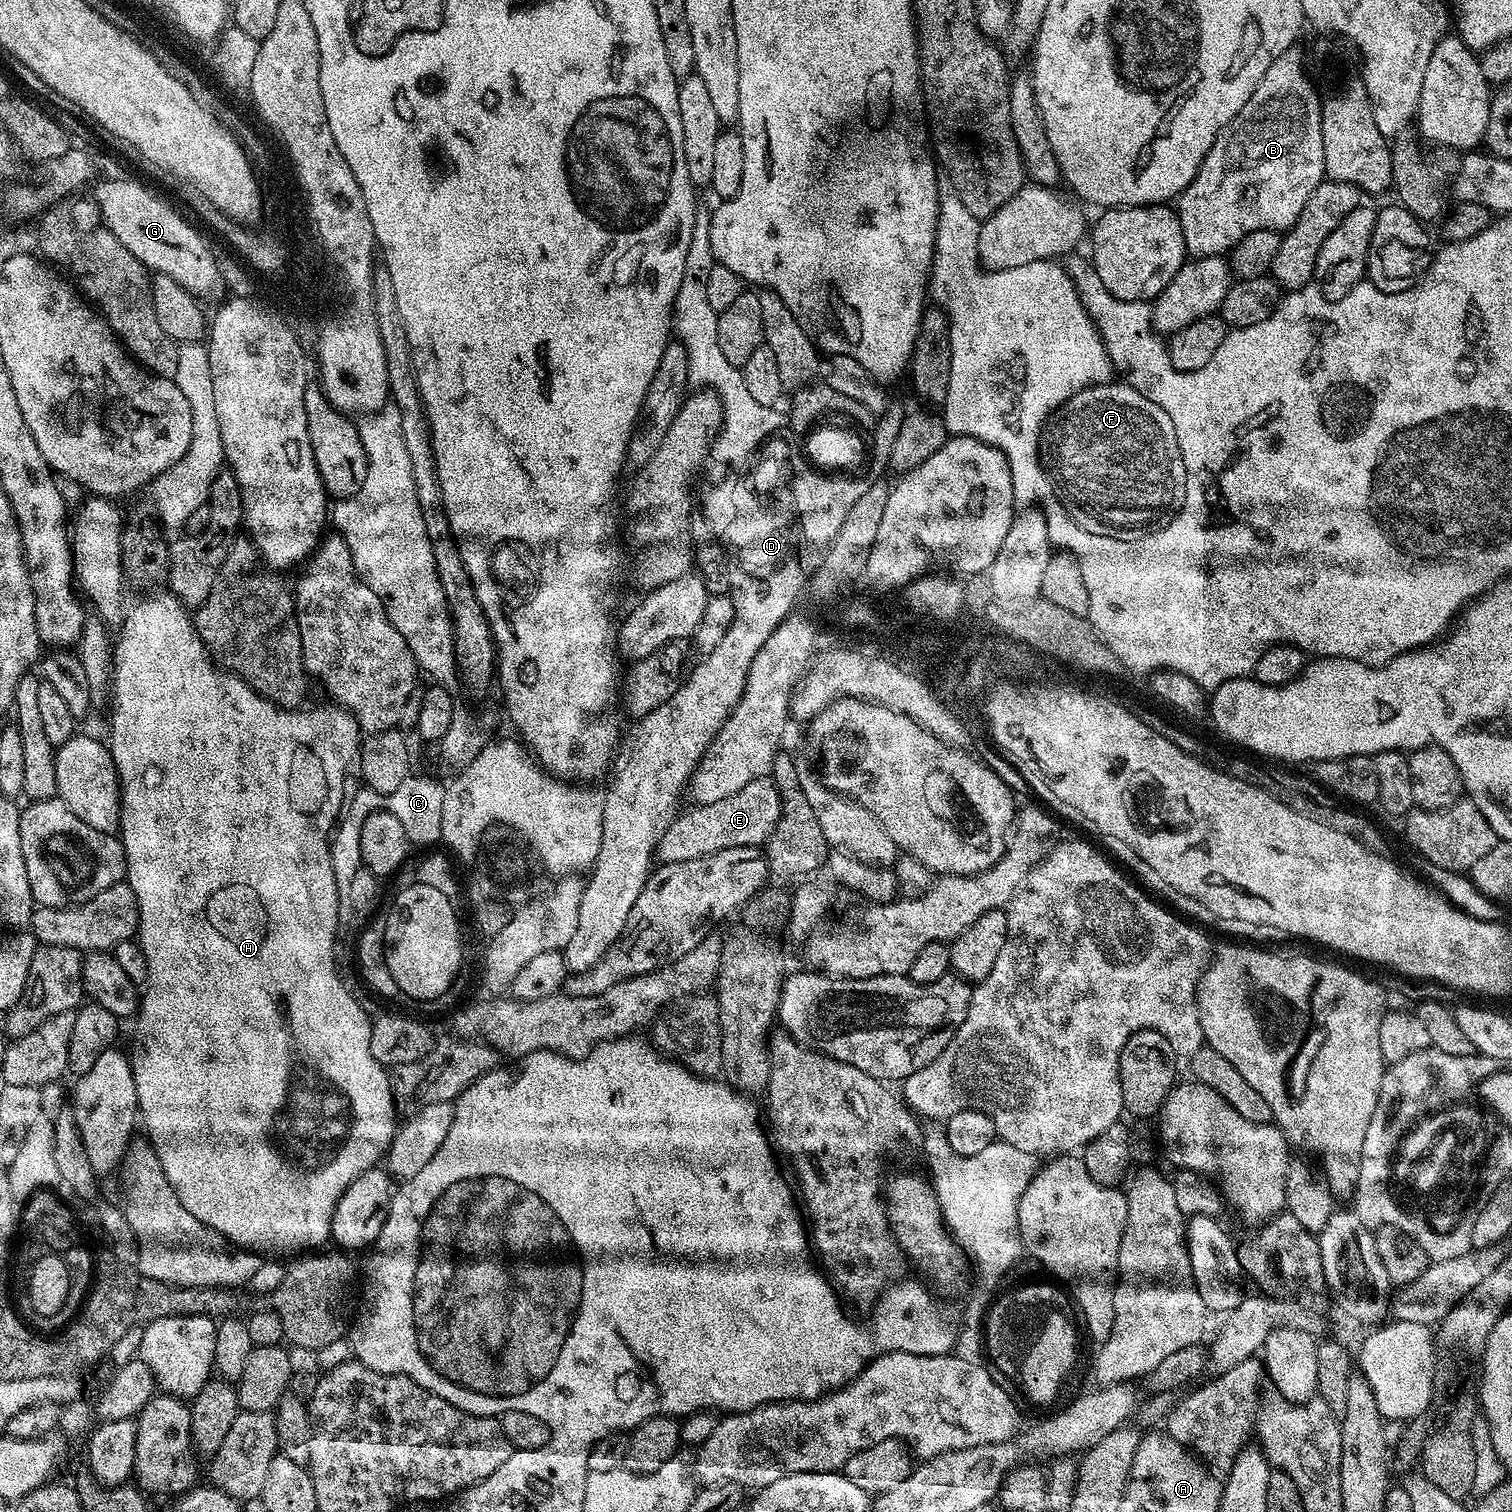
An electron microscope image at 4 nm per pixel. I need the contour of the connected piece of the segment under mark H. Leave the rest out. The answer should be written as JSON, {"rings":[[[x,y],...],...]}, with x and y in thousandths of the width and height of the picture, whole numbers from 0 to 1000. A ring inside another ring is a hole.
{"rings":[[[58,329],[58,331],[53,336],[53,339],[50,339],[49,346],[46,349],[46,356],[48,358],[48,372],[49,374],[49,384],[52,387],[52,391],[57,395],[58,399],[63,401],[63,407],[71,414],[77,415],[75,417],[75,428],[74,429],[73,440],[73,453],[73,453],[73,467],[74,466],[74,482],[70,486],[71,495],[74,497],[74,503],[77,507],[77,514],[79,516],[79,549],[78,555],[79,559],[82,561],[82,571],[83,572],[83,584],[89,589],[89,594],[91,597],[93,603],[93,612],[91,614],[91,624],[93,628],[97,631],[97,639],[98,640],[98,649],[95,651],[94,661],[91,664],[91,671],[90,675],[90,694],[86,696],[87,702],[87,710],[89,710],[89,718],[91,724],[91,738],[94,741],[94,746],[96,746],[97,753],[101,757],[101,760],[104,763],[104,769],[107,769],[107,774],[115,784],[120,798],[131,806],[136,811],[139,811],[144,816],[147,816],[151,820],[151,822],[159,826],[170,829],[185,829],[183,828],[197,828],[202,827],[209,827],[212,824],[211,823],[218,822],[220,816],[220,804],[221,798],[224,792],[234,782],[234,779],[237,775],[241,775],[246,772],[251,771],[255,767],[257,759],[259,757],[259,754],[262,752],[263,745],[263,733],[262,728],[259,725],[259,716],[258,709],[255,704],[251,704],[245,697],[245,684],[246,683],[246,675],[245,672],[238,667],[237,662],[233,659],[233,656],[229,651],[225,649],[225,646],[222,644],[222,610],[225,608],[225,600],[226,596],[224,591],[224,586],[221,583],[221,573],[218,573],[218,551],[226,539],[226,535],[229,532],[229,526],[228,526],[228,510],[230,508],[230,502],[233,502],[237,493],[239,489],[238,478],[234,476],[228,468],[224,467],[216,467],[217,468],[209,468],[207,471],[201,471],[202,470],[191,470],[185,468],[181,464],[179,464],[175,460],[171,460],[165,452],[155,444],[149,443],[144,440],[140,435],[138,433],[138,429],[132,421],[130,420],[130,413],[125,403],[122,402],[116,394],[109,393],[109,394],[103,394],[101,397],[97,397],[97,394],[88,393],[87,391],[82,392],[83,384],[82,382],[82,375],[79,371],[79,350],[81,349],[81,339],[76,336],[75,331],[71,329]],[[201,708],[201,720],[198,722],[198,728],[196,728],[196,725],[193,723],[193,711],[195,709]]]}

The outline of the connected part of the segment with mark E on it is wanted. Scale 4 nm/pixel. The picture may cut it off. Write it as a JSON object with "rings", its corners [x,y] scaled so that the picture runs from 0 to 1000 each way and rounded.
{"rings":[[[505,513],[491,520],[491,522],[488,522],[488,525],[483,525],[483,528],[462,532],[456,535],[456,537],[450,536],[447,542],[443,544],[440,552],[438,552],[433,565],[437,571],[456,570],[456,567],[464,567],[485,560],[499,561],[505,559],[505,556],[506,558],[513,548],[516,540],[516,523],[513,516]]]}

